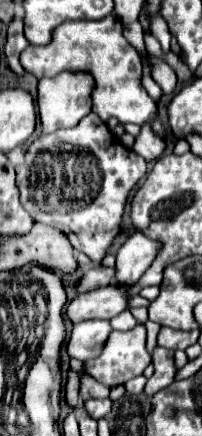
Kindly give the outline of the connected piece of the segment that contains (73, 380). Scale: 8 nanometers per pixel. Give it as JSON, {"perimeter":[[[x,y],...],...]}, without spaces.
{"perimeter":[[[68,370],[68,382],[66,382],[66,404],[76,408],[78,406],[78,392],[80,392],[80,372]]]}

